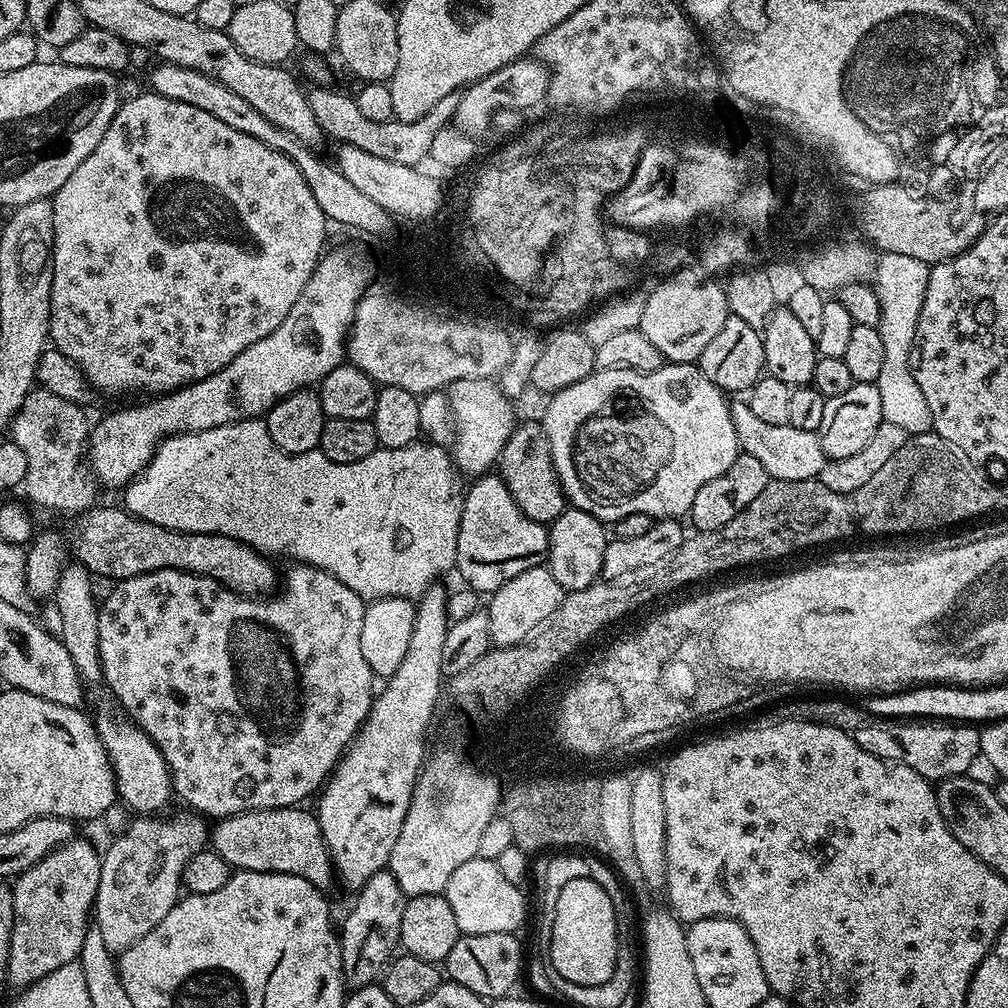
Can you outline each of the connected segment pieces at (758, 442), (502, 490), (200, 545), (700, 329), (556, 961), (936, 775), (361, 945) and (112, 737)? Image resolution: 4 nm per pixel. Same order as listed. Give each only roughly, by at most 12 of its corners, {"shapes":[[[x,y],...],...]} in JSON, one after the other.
{"shapes":[[[731,401],[741,453],[773,480],[819,477],[826,461],[815,432],[758,418]],[[498,474],[460,510],[455,571],[481,594],[548,559]],[[123,507],[75,521],[70,552],[119,582],[163,568],[249,598],[273,561],[229,536],[175,532]],[[664,278],[639,329],[674,364],[696,364],[729,318],[724,284]],[[567,882],[547,959],[566,982],[602,986],[616,969],[610,894]],[[872,718],[850,733],[866,754],[929,782],[967,773],[980,728]],[[387,870],[339,925],[344,982],[377,983],[397,955],[406,897]],[[115,703],[100,704],[96,733],[116,794],[136,814],[173,799],[158,746]]]}

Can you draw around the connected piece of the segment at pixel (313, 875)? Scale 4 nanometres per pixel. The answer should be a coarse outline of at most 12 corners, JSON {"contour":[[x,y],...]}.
{"contour":[[304,806],[217,819],[210,848],[241,872],[328,890],[334,869]]}

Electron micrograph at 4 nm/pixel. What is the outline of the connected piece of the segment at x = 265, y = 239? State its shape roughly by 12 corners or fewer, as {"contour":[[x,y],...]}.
{"contour":[[151,90],[51,197],[50,344],[167,394],[282,326],[302,170]]}

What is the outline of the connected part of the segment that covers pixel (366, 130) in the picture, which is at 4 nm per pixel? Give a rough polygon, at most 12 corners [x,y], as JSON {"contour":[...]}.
{"contour":[[307,89],[329,141],[416,166],[453,123],[460,92],[418,122],[373,122],[355,95]]}

